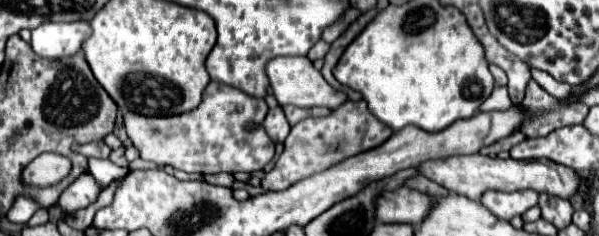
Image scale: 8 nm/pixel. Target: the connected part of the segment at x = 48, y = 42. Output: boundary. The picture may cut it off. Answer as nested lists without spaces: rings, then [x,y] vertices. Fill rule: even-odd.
[[[47,22],[31,34],[31,46],[37,56],[61,60],[81,50],[81,44],[91,36],[91,26],[89,22]]]

